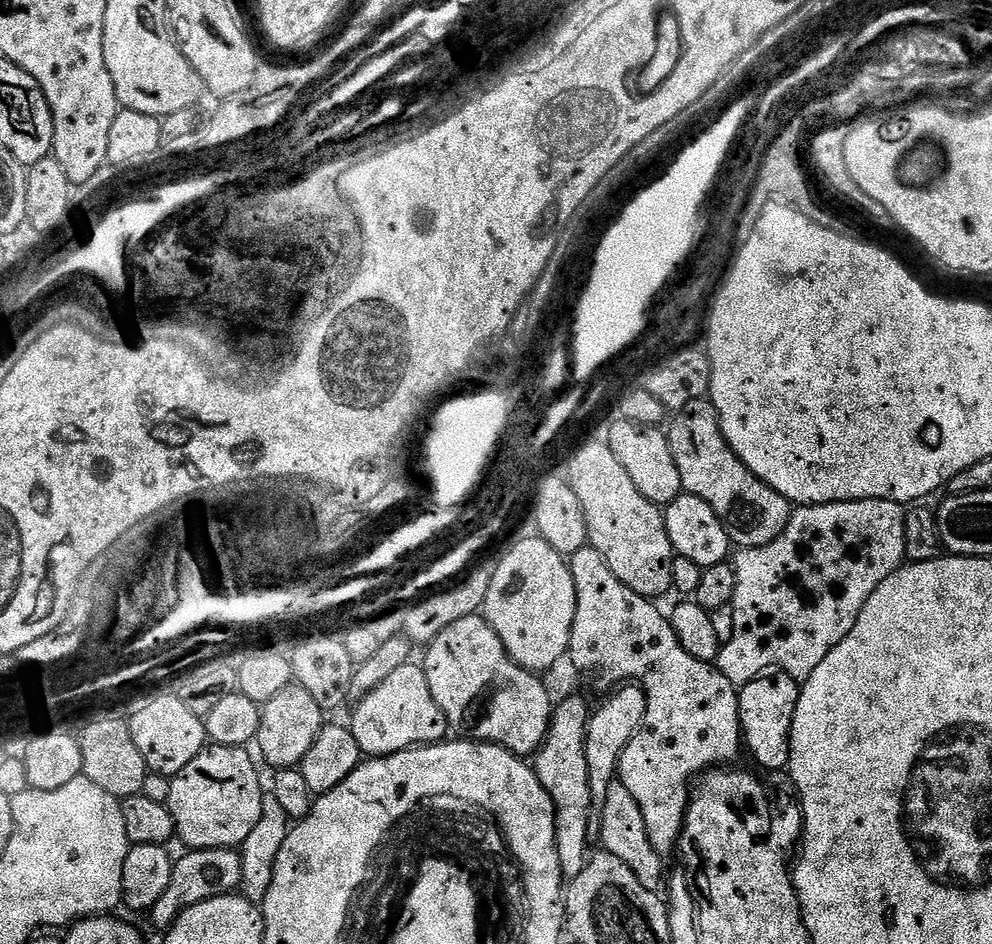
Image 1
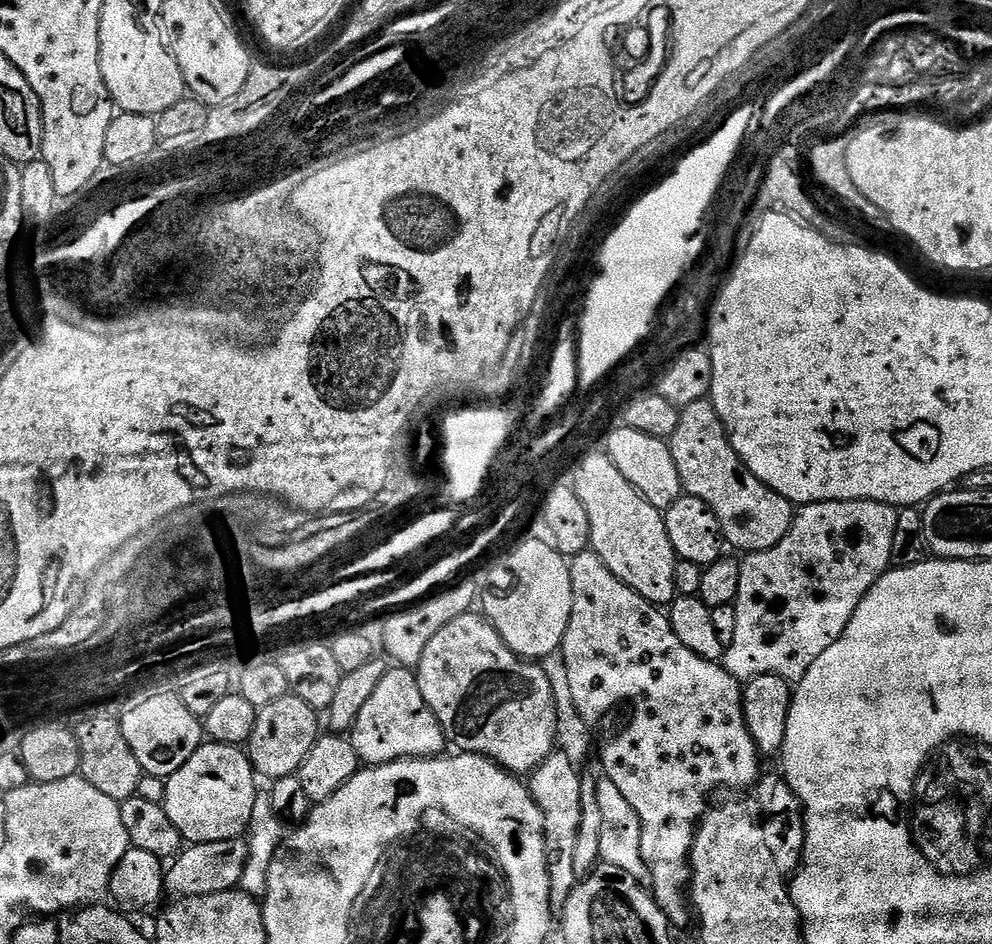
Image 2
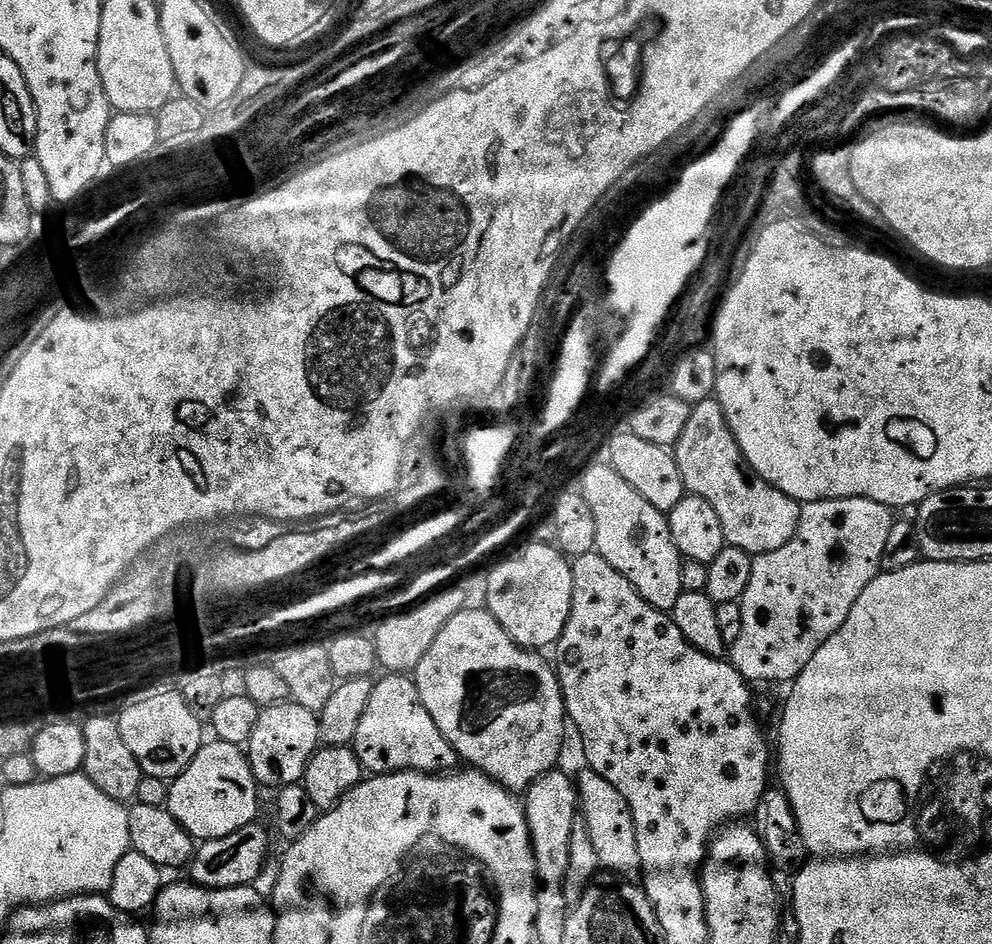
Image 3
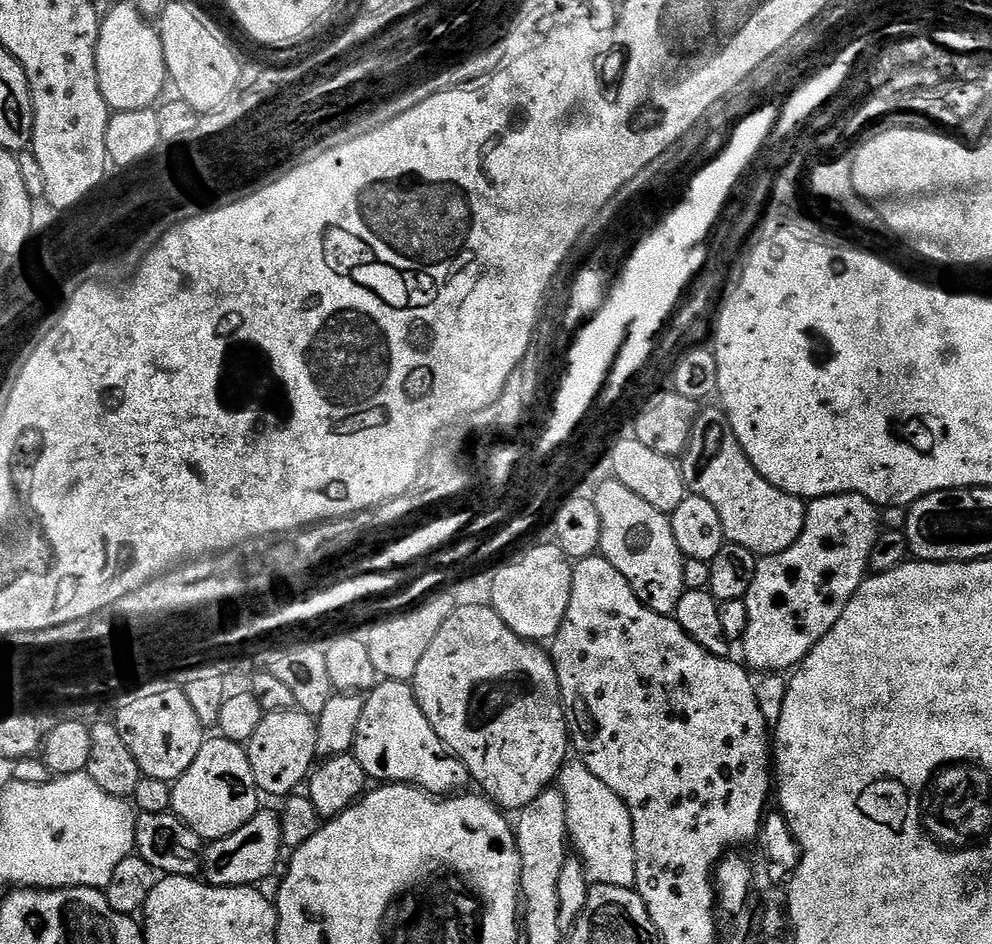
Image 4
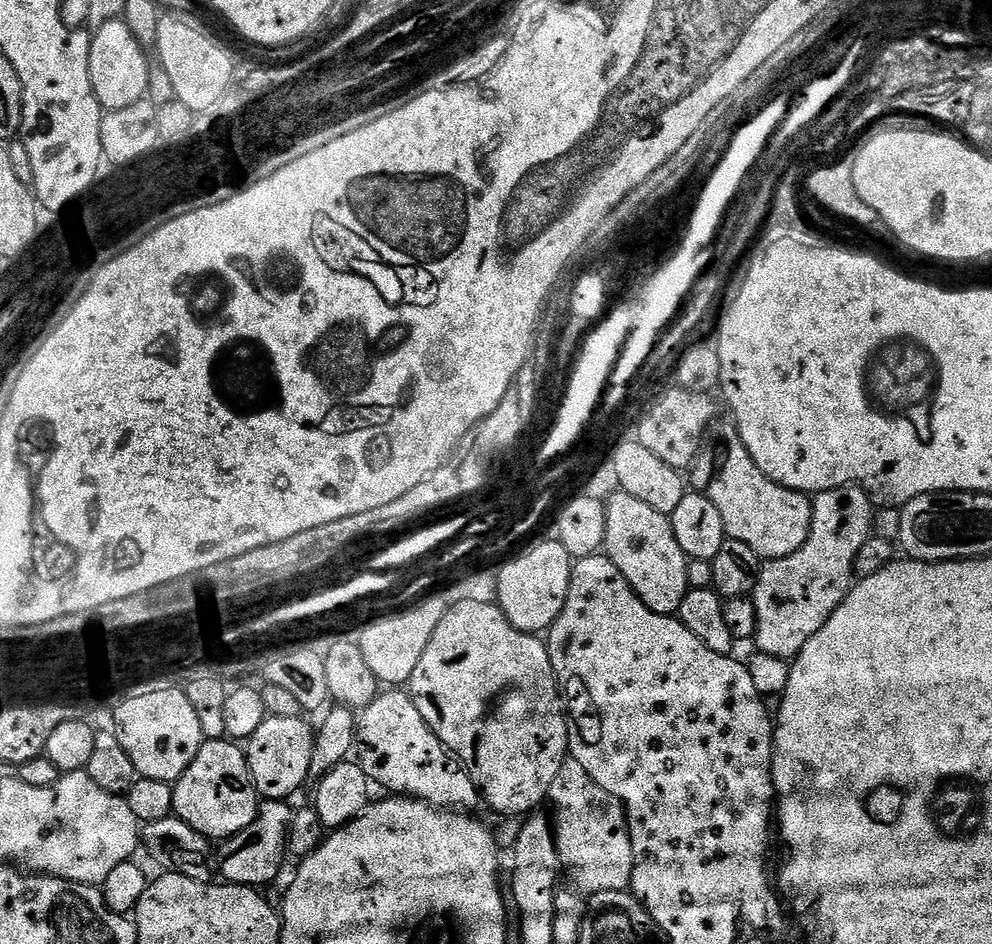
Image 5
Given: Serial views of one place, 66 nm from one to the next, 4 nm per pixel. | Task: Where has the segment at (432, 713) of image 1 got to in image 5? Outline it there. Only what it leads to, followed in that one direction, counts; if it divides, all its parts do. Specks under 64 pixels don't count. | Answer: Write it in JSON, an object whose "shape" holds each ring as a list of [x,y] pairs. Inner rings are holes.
{"shape":[[[384,690],[370,702],[358,716],[358,762],[364,768],[369,781],[373,785],[381,784],[392,794],[407,796],[414,800],[422,800],[433,808],[445,810],[476,810],[482,801],[476,784],[470,778],[463,764],[448,751],[448,747],[439,740],[426,726],[426,718],[418,714],[418,706],[414,706],[411,695],[404,690]]]}

